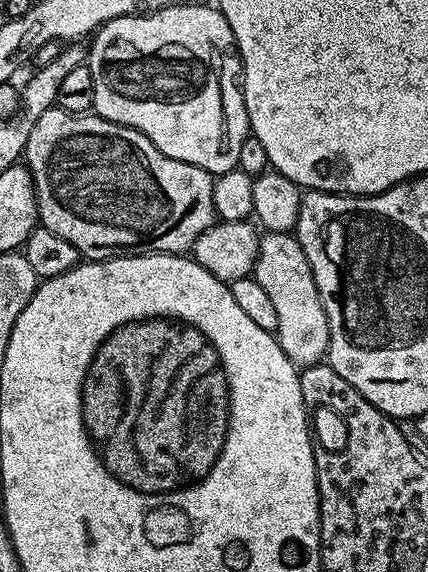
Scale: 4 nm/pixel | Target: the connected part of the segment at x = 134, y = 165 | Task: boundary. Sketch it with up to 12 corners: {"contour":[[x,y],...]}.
{"contour":[[43,110],[41,227],[87,261],[182,254],[211,173],[140,130]]}

